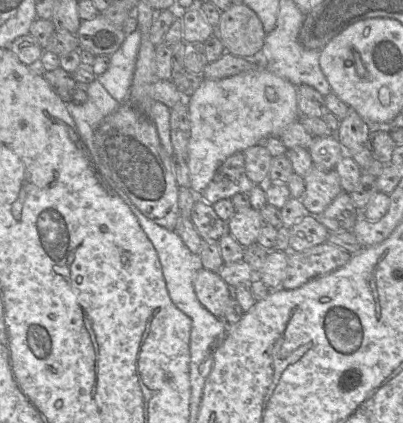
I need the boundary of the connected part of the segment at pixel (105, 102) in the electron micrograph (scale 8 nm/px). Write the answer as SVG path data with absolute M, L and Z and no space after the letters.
M97 79L87 85L87 95L88 98L84 104L66 102L65 105L77 126L83 143L90 150L94 150L94 135L97 126L121 104Z

